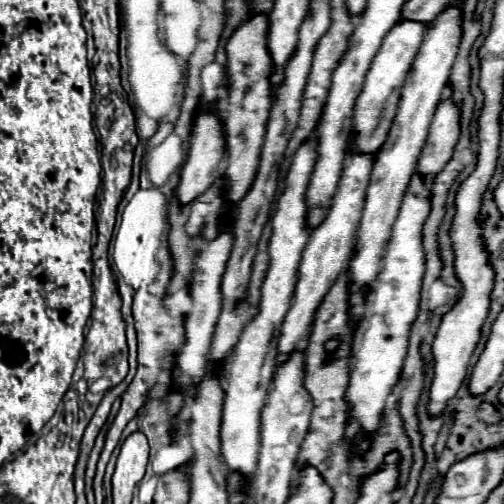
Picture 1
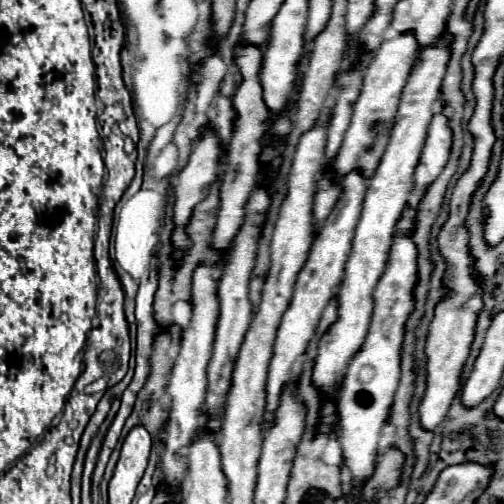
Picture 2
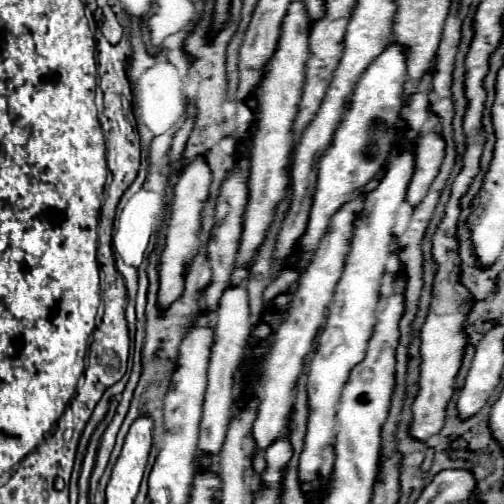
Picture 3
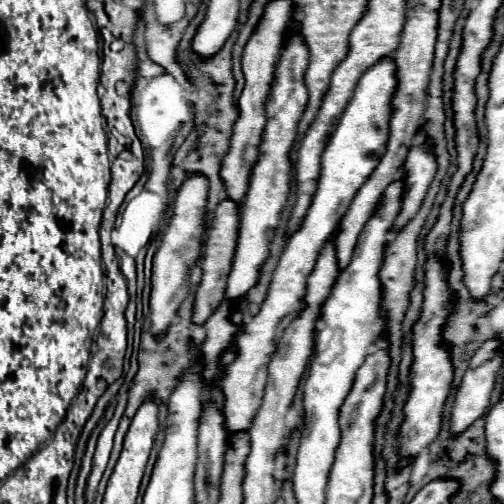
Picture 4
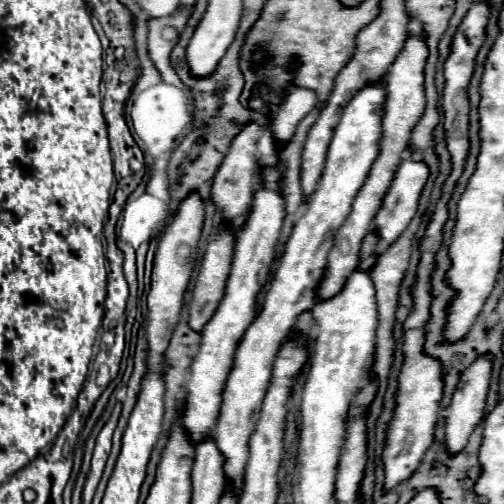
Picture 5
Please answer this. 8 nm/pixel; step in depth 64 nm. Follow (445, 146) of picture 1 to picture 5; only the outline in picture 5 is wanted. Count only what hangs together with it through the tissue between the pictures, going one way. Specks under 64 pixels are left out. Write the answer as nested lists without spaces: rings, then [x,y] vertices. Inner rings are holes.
[[[404,160],[396,170],[396,180],[392,182],[380,212],[376,214],[376,232],[382,240],[394,242],[404,228],[410,224],[418,210],[420,194],[430,178],[430,168],[422,160]]]

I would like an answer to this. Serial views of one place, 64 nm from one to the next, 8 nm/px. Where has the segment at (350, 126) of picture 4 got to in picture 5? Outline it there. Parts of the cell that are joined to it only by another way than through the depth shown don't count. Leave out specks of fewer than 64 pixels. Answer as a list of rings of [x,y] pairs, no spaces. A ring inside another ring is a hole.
[[[374,80],[362,86],[356,92],[356,96],[346,104],[342,118],[334,130],[334,138],[328,146],[326,164],[324,164],[324,172],[320,176],[318,188],[312,194],[312,200],[308,200],[304,214],[294,224],[294,230],[286,242],[282,258],[278,260],[274,280],[266,292],[266,300],[258,316],[246,328],[236,348],[234,364],[228,374],[226,388],[222,392],[218,424],[214,428],[216,444],[220,452],[226,456],[224,474],[226,478],[232,480],[232,486],[236,488],[236,492],[240,492],[242,482],[244,482],[244,466],[248,460],[248,438],[254,432],[256,422],[260,418],[260,406],[262,406],[268,382],[270,382],[270,372],[272,372],[276,352],[282,340],[294,328],[298,316],[302,312],[312,310],[314,288],[324,272],[328,250],[332,248],[334,236],[340,224],[346,220],[356,192],[366,182],[370,168],[380,154],[382,120],[384,120],[380,106],[386,102],[386,94],[388,94],[386,80]]]

